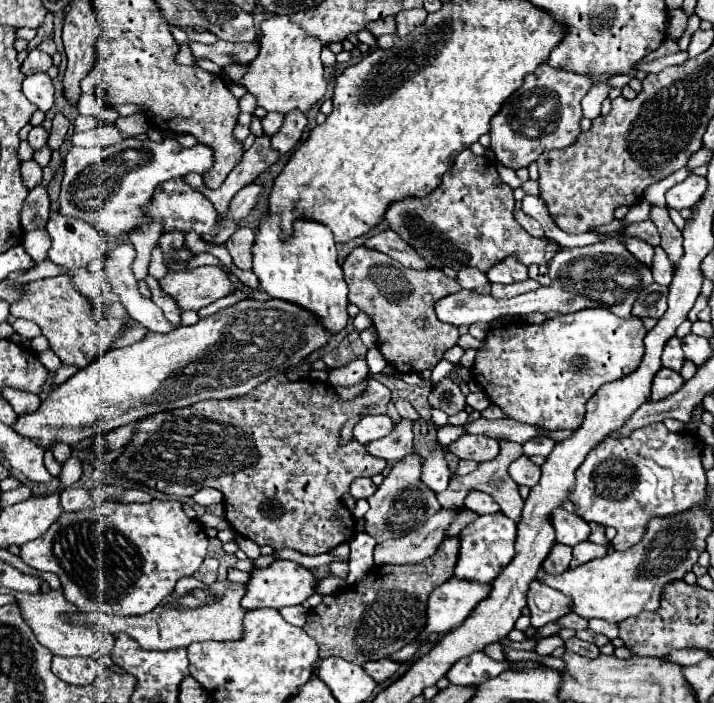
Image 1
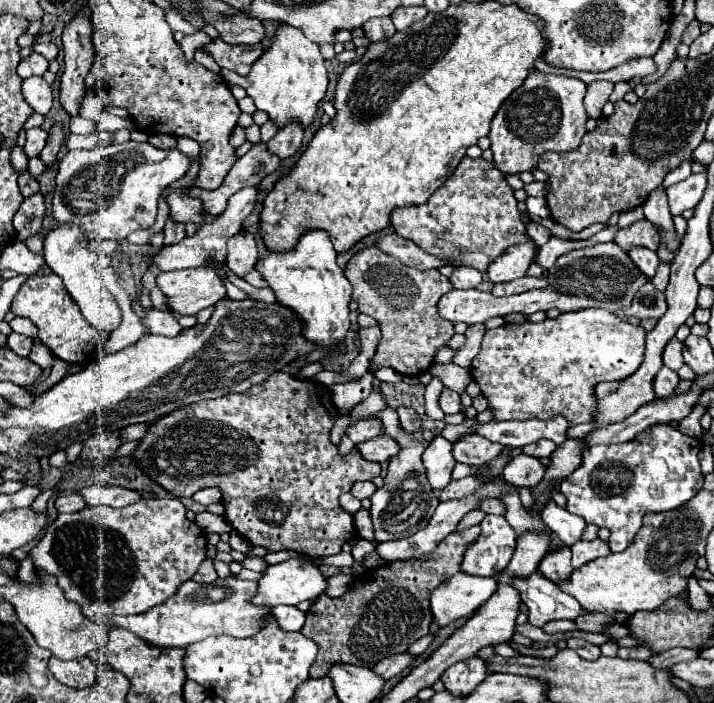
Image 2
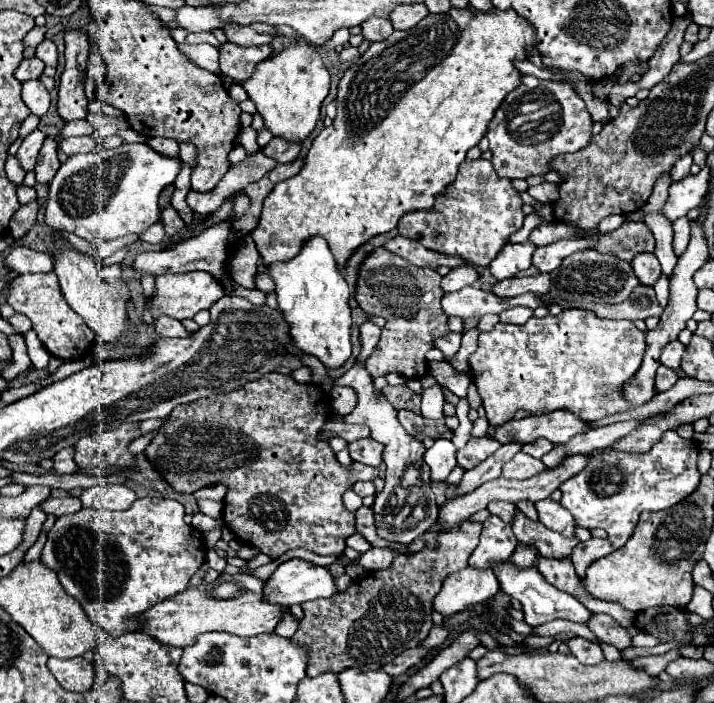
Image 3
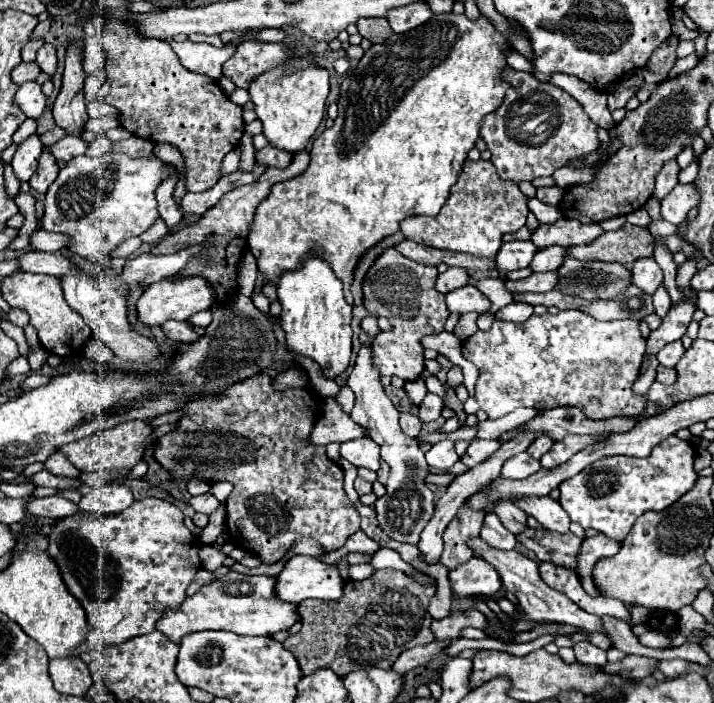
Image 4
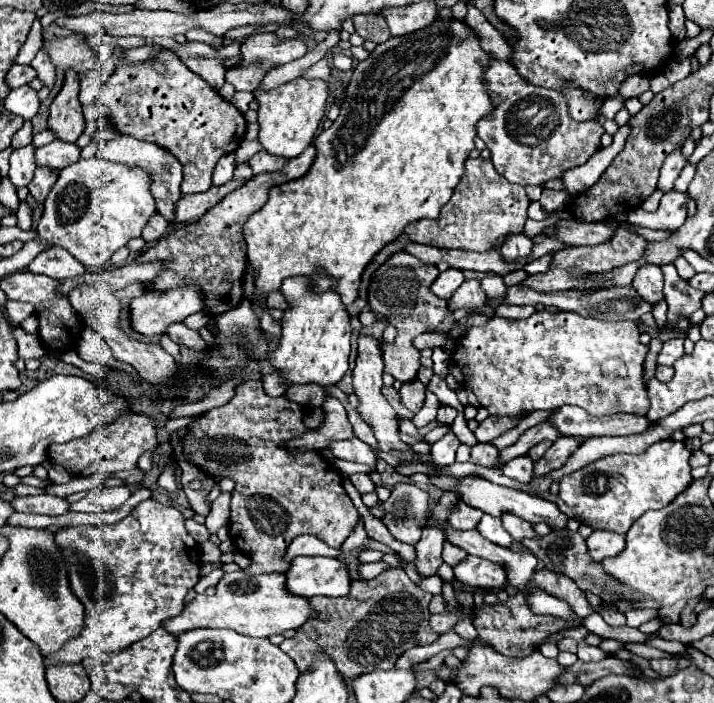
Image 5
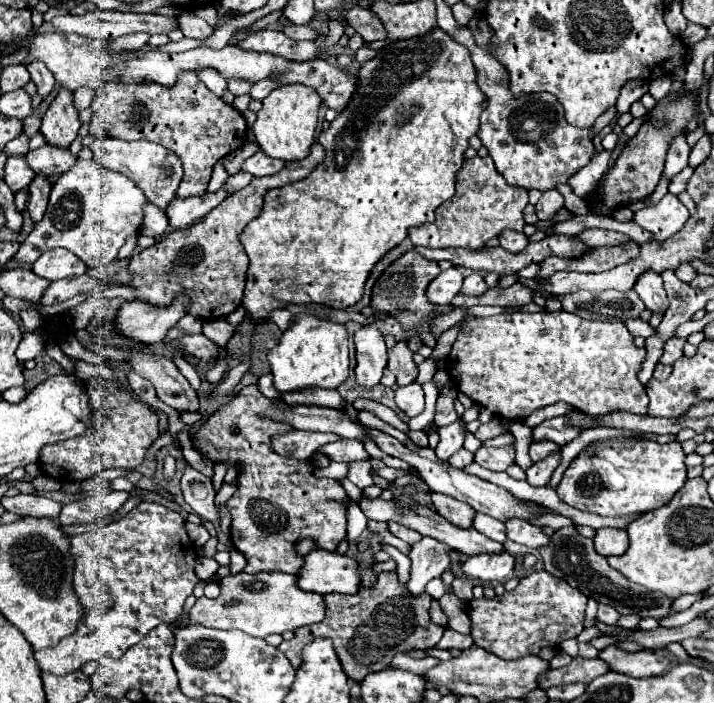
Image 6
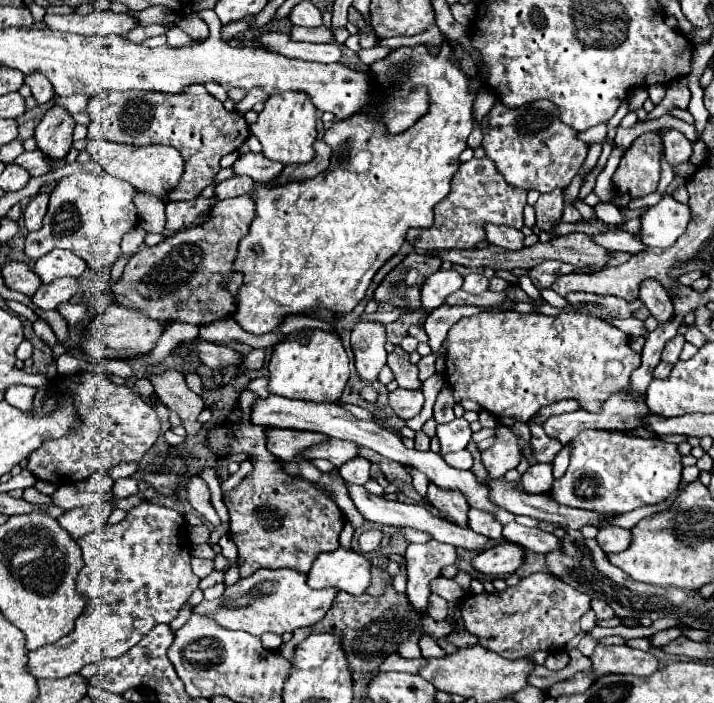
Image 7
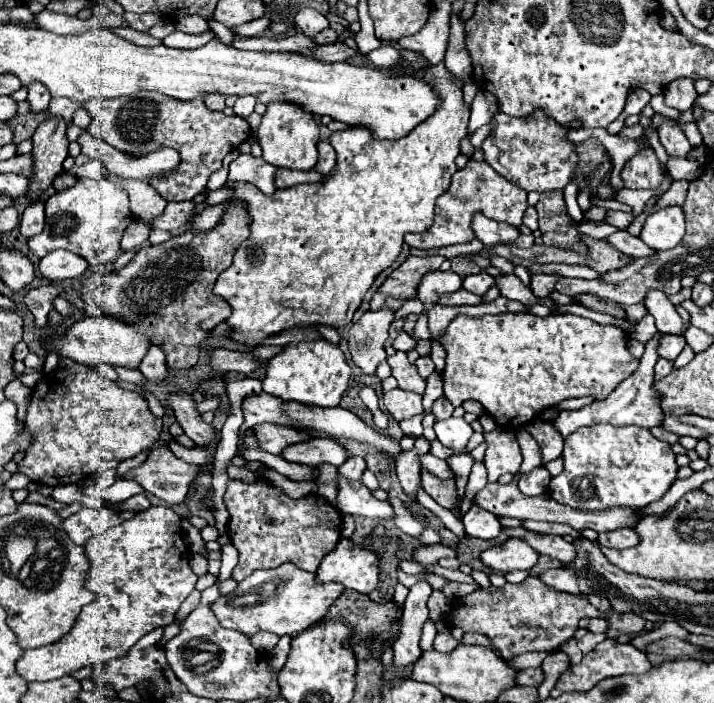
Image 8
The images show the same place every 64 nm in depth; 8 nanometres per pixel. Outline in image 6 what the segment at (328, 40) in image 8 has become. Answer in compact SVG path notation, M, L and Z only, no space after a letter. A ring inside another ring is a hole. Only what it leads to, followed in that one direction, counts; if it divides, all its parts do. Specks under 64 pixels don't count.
M294 24L282 28L282 32L292 40L314 40L318 36L314 30L306 28L306 26L294 26Z

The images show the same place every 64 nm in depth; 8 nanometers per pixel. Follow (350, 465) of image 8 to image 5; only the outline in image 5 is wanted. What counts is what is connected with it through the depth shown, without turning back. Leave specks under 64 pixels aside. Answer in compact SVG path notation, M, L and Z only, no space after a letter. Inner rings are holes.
M352 474L350 476L350 482L354 484L354 488L360 492L360 494L366 494L366 492L372 492L376 486L374 482L370 480L368 474Z

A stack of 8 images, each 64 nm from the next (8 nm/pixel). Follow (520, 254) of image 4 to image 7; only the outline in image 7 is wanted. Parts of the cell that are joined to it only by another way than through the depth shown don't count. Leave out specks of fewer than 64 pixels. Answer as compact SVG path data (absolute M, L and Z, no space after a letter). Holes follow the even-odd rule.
M488 224L486 226L486 236L488 236L488 242L492 242L494 246L500 246L500 248L506 248L506 250L524 248L524 234L516 228Z

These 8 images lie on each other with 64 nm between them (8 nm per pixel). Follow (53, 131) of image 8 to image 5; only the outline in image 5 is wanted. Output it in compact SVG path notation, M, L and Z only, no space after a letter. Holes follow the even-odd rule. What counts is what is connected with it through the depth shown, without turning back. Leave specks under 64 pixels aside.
M68 72L62 90L54 98L50 106L50 116L48 116L48 126L56 132L60 140L66 142L76 142L76 138L84 132L84 114L82 114L82 104L78 100L80 92L80 80Z

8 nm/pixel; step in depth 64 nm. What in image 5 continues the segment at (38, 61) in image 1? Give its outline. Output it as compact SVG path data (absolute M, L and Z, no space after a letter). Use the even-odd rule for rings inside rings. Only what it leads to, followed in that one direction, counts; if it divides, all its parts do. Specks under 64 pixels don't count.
M14 64L6 76L6 82L10 88L20 88L24 84L30 84L34 78L36 78L36 70L32 66Z

